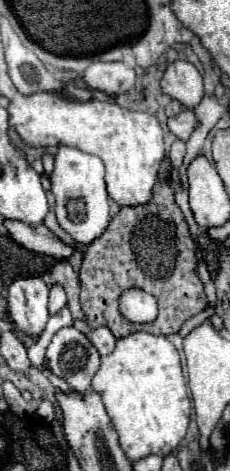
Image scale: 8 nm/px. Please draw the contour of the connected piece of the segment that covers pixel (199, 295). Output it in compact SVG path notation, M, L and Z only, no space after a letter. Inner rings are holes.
M159 182L153 190L153 200L149 204L143 206L125 206L119 210L119 214L111 220L109 228L85 248L85 256L83 256L83 266L79 272L81 278L81 308L85 312L85 320L91 328L99 328L105 326L113 332L115 338L123 338L129 336L131 332L145 330L157 336L169 336L169 334L177 334L179 328L183 326L183 322L191 316L195 316L197 312L201 312L207 304L205 292L203 292L203 284L199 280L199 276L195 274L195 242L189 236L189 228L187 222L181 214L181 208L175 204L173 198L173 190L167 182ZM123 288L141 288L147 290L149 294L153 294L159 302L159 316L155 322L151 324L131 324L129 320L125 320L119 312L119 294L123 292Z

